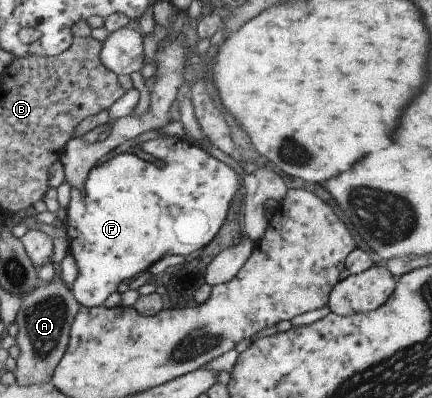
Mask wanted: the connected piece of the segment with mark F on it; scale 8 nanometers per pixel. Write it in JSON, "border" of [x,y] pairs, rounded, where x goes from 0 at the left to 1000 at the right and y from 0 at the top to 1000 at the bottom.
{"border":[[[382,339],[368,347],[354,347],[350,352],[333,354],[322,362],[322,377],[340,392],[354,392],[363,402],[377,407],[377,417],[366,422],[359,412],[329,402],[310,384],[285,382],[278,387],[262,387],[257,397],[245,397],[243,407],[229,412],[229,417],[215,417],[206,425],[197,457],[183,472],[162,472],[162,500],[155,530],[150,530],[150,601],[157,608],[157,633],[176,658],[178,693],[164,711],[164,739],[169,749],[194,771],[222,771],[238,764],[238,754],[266,731],[271,714],[294,698],[310,698],[331,681],[338,681],[354,658],[368,653],[389,638],[419,638],[440,648],[444,633],[465,628],[475,613],[493,603],[493,593],[505,588],[502,578],[512,573],[521,543],[525,543],[528,518],[537,503],[556,482],[551,475],[560,467],[560,457],[553,455],[553,440],[530,420],[530,415],[509,407],[493,392],[484,389],[477,379],[470,379],[449,359],[440,359],[428,349],[414,349],[412,344]]]}

